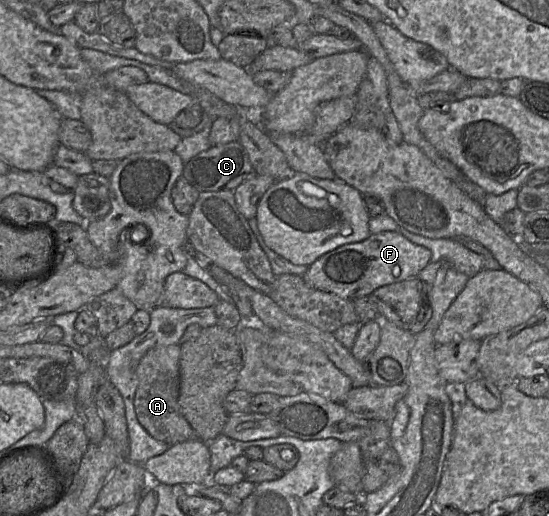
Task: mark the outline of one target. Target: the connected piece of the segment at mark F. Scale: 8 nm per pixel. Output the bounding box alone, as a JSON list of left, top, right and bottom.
[302,231,430,300]

